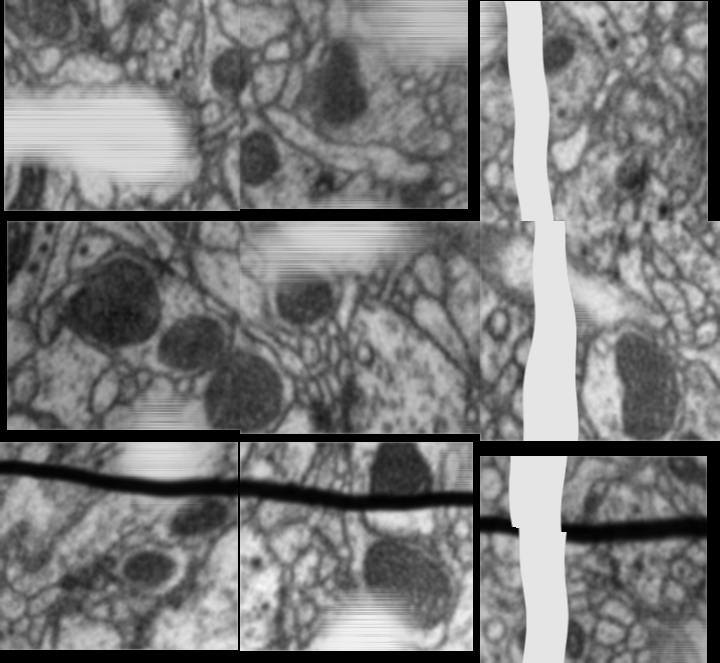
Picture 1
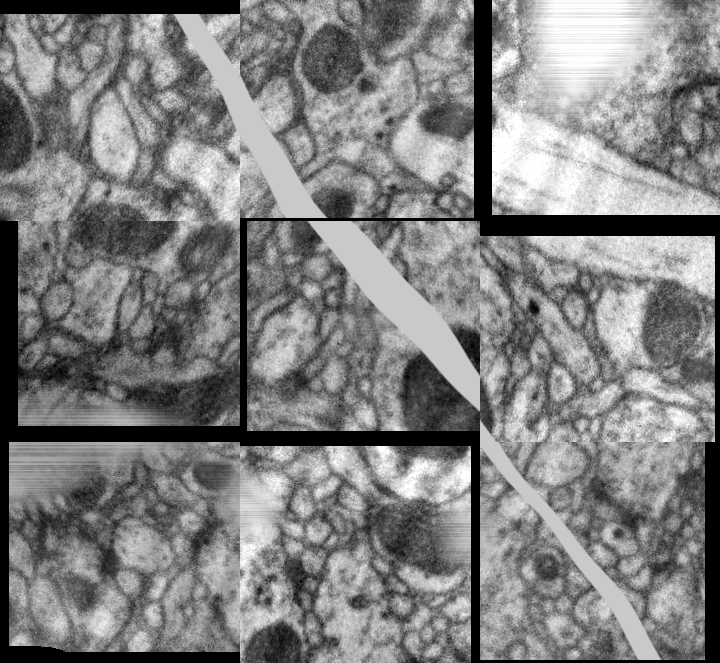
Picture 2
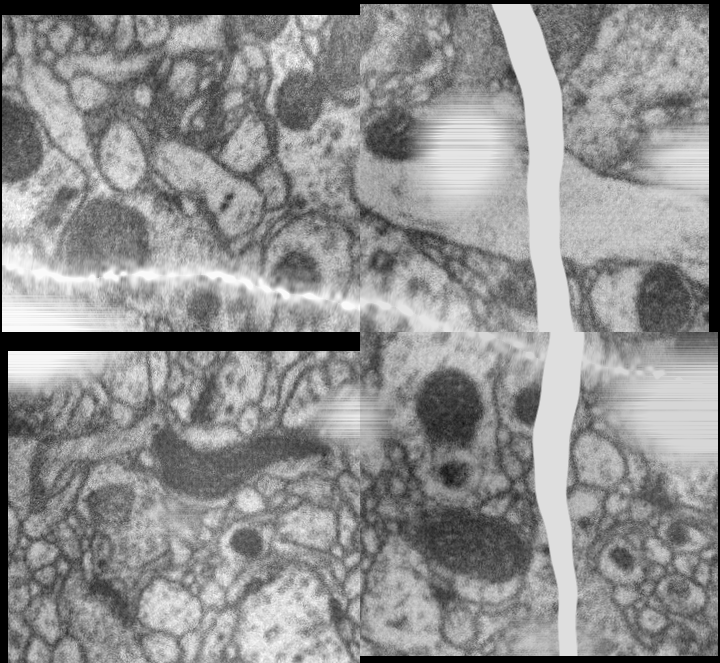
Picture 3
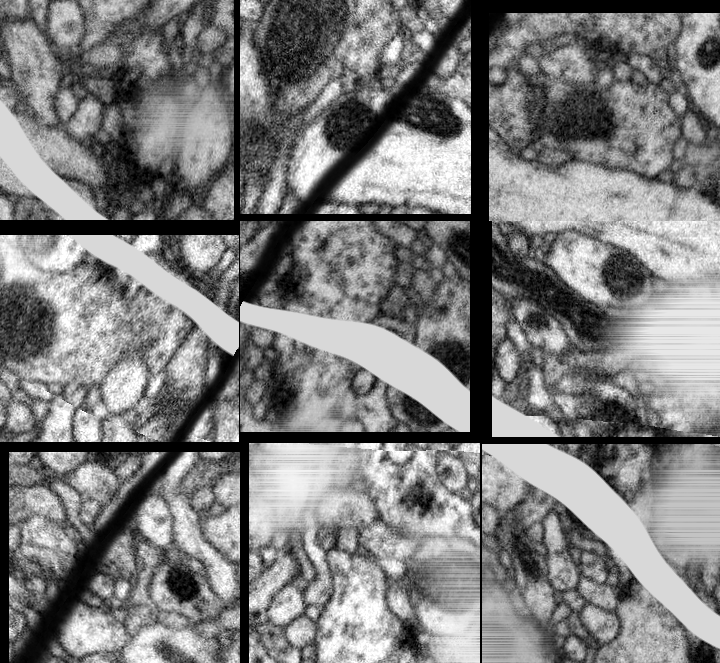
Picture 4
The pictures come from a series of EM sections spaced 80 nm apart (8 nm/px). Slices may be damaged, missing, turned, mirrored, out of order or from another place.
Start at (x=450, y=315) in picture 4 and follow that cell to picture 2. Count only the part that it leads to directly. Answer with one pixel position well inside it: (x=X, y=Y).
(x=526, y=427)

